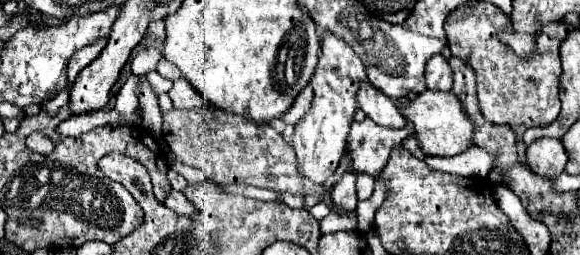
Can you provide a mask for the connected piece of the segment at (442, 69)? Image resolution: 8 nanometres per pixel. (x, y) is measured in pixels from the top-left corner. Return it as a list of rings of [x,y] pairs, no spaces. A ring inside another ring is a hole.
[[[434,55],[430,57],[430,61],[426,63],[426,87],[428,89],[436,89],[436,91],[450,91],[450,65],[442,55]]]

